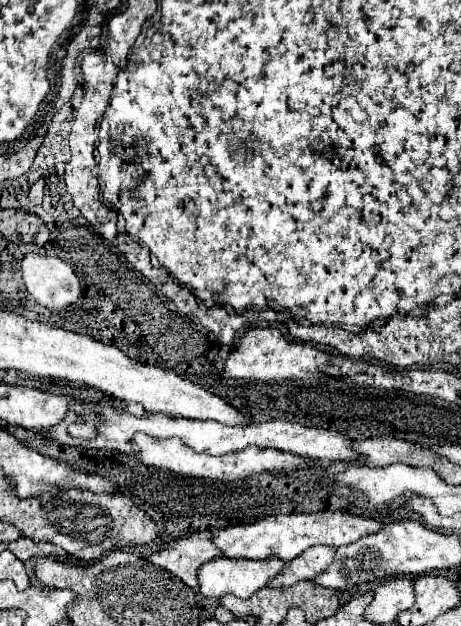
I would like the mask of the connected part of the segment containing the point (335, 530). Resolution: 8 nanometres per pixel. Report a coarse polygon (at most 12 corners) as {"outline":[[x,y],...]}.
{"outline":[[341,510],[211,530],[229,558],[293,560],[381,524]]}

